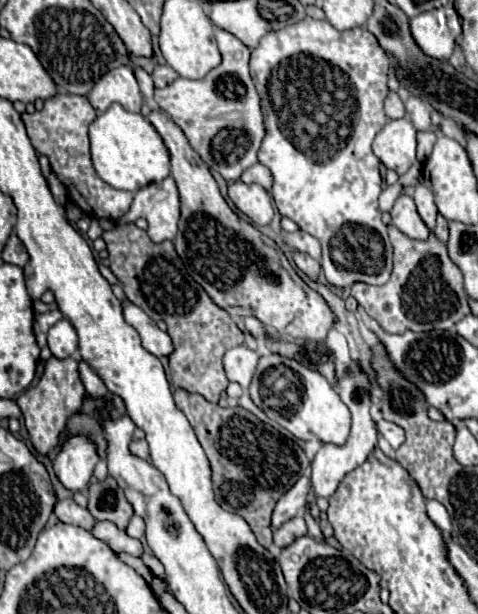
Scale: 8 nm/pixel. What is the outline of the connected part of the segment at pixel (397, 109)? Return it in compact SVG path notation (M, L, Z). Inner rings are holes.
M392 90L388 92L388 98L384 100L384 108L386 108L388 118L404 118L406 116L406 110L404 110L404 104L402 104L400 96Z

